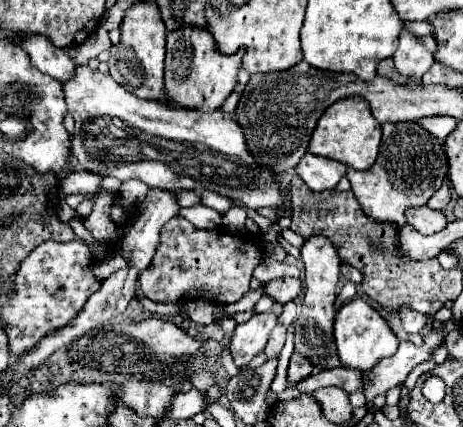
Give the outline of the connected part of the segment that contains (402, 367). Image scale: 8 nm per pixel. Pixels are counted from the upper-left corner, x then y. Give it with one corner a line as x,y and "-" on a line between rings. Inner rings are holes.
434,329
424,337
422,347
414,347
410,341
402,341
398,351
392,357
386,357
374,365
374,369
366,371
366,389
364,395
372,405
376,395
386,393
388,389
406,381
408,373
422,361
430,359
430,351
444,341
444,335
436,333

